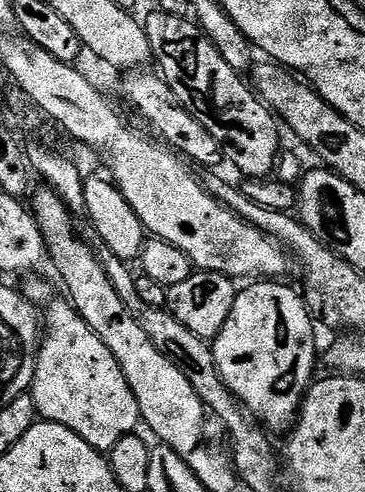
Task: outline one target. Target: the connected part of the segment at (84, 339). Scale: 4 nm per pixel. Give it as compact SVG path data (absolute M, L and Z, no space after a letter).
M67 299L52 300L42 312L43 332L36 352L30 395L37 417L74 430L90 446L105 454L142 424L134 391L114 355Z

